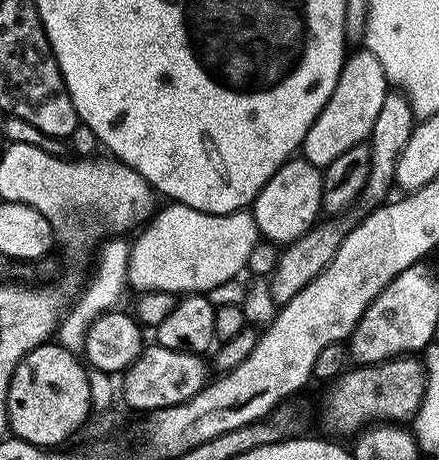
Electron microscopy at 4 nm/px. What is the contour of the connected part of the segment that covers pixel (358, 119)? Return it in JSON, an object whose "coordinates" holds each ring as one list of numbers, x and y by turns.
{"coordinates":[[358,49,355,54,354,51,347,53,342,63,342,71,338,73,338,79,332,88,332,96,328,96,328,104,324,104,312,128,308,128,300,147,301,157,319,168,332,164,336,156,369,139,376,116,379,115,388,93,384,64,376,60,371,50]]}

